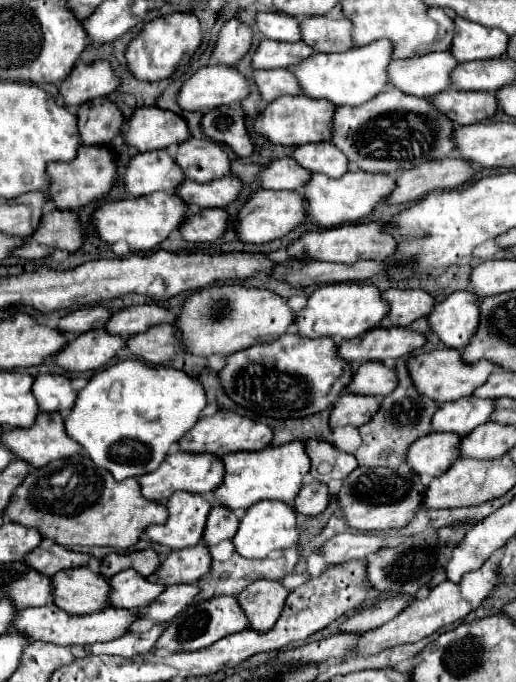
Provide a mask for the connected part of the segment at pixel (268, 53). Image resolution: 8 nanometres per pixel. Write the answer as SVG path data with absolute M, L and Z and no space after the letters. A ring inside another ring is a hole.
M260 41L258 49L252 57L254 69L270 69L268 65L288 65L298 63L298 59L306 59L306 55L312 55L314 49L308 47L302 41L296 43L282 43L282 41Z

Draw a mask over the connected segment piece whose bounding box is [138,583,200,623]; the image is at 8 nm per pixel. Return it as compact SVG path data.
M198 583L170 585L162 595L158 595L158 599L154 599L150 607L144 607L142 611L138 611L138 615L142 619L154 619L154 621L166 623L172 617L176 617L184 607L188 607L198 593L200 593Z

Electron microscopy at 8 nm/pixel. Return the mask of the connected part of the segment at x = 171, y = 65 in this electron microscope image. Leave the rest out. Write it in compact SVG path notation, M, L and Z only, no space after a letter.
M172 13L166 17L156 17L148 23L144 23L144 29L130 41L126 47L126 61L130 73L140 81L160 81L172 75L176 67L180 67L182 59L184 63L190 61L194 51L198 49L202 41L200 23L190 13Z

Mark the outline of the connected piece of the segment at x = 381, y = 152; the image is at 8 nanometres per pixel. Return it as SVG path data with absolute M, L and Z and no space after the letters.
M386 87L382 93L378 93L376 97L372 97L370 101L366 101L364 105L358 107L336 107L334 109L334 123L332 123L332 139L330 143L334 147L338 147L348 163L352 167L358 167L360 171L366 173L394 173L396 169L406 169L412 167L414 163L424 163L430 159L444 159L450 157L454 147L450 141L454 125L450 123L450 119L442 117L442 113L434 111L434 107L430 107L428 99L418 99L412 95L406 95L402 91L398 91L396 87Z

